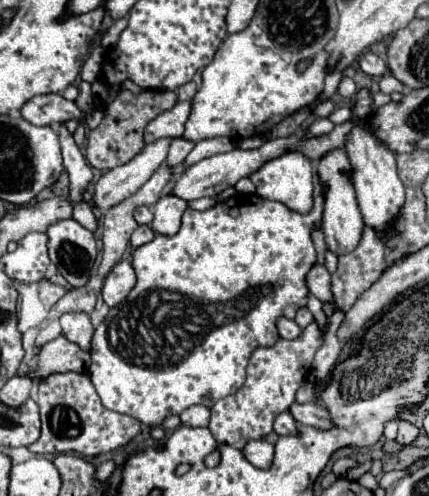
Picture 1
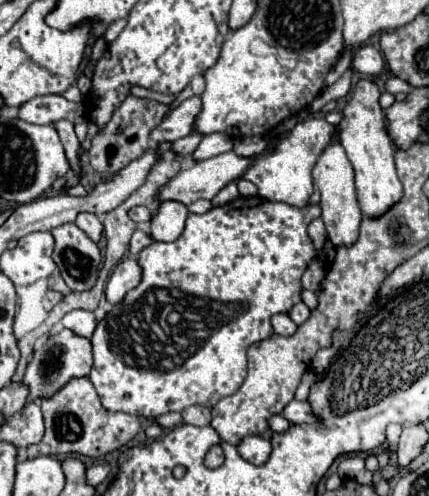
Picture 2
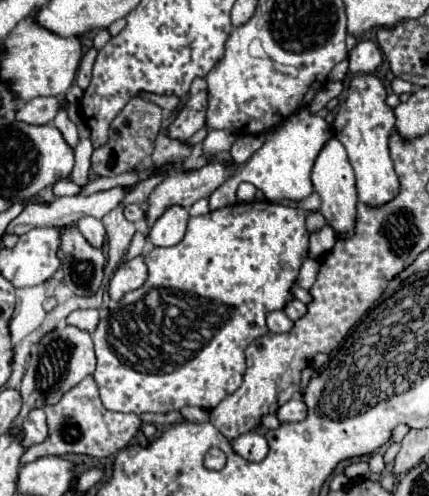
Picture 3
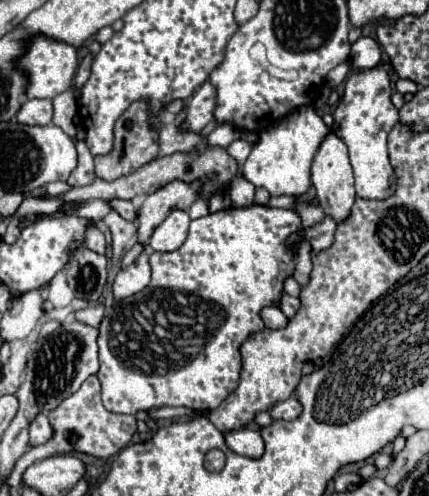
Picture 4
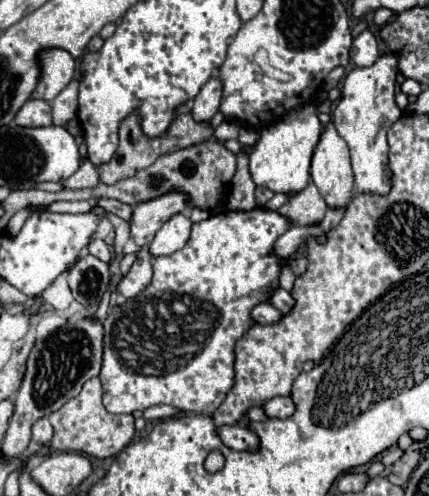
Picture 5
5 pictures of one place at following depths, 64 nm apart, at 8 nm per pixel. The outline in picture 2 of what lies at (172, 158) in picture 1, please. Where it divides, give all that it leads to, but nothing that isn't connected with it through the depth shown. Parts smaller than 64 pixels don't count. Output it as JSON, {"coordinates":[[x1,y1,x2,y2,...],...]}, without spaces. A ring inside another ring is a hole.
{"coordinates":[[192,132,192,134,186,136,186,138,174,140,174,142,172,142,172,150,178,152,180,156,188,156,188,154,192,154,192,152,196,150,196,146,200,144,200,140,202,140,202,134,200,134,200,132]]}

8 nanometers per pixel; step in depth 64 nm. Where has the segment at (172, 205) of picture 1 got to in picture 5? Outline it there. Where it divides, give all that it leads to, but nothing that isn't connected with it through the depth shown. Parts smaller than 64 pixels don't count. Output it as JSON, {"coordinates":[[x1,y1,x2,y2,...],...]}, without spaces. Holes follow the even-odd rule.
{"coordinates":[[184,214,172,216,172,218,156,232,156,238,154,238,152,244,150,244,150,254,152,254,154,258,158,258,158,256,174,254,176,250,184,248,184,244,186,244,188,238,190,238,190,228,192,228,192,222,190,222,188,216,184,216]]}

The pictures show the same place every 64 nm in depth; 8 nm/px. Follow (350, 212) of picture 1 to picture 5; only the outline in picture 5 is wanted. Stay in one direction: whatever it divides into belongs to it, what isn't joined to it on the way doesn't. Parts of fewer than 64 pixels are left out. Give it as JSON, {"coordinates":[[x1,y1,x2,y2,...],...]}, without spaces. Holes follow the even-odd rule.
{"coordinates":[[334,122,324,126,324,132,312,154,310,174,328,206,336,208,350,202,354,190,350,152,346,142,336,132]]}

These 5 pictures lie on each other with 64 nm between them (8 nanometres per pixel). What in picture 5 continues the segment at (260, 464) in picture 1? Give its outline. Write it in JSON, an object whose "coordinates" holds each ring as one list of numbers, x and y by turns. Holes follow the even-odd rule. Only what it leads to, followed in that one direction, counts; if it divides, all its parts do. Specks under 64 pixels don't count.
{"coordinates":[[226,424,226,426,218,426,216,432,220,440,232,450,256,450,258,448,256,434,246,426,242,428,240,424]]}

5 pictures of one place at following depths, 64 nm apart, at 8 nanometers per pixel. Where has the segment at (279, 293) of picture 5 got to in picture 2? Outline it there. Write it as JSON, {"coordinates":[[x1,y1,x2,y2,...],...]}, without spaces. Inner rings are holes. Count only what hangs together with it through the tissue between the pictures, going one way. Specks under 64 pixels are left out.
{"coordinates":[[298,302,298,304,294,304,294,306,292,306,292,310,290,310,290,314,288,314,288,316,290,316,292,320,296,320,296,322,300,324,300,322,304,322,304,320,307,320,310,314,311,311,304,304,304,302]]}

